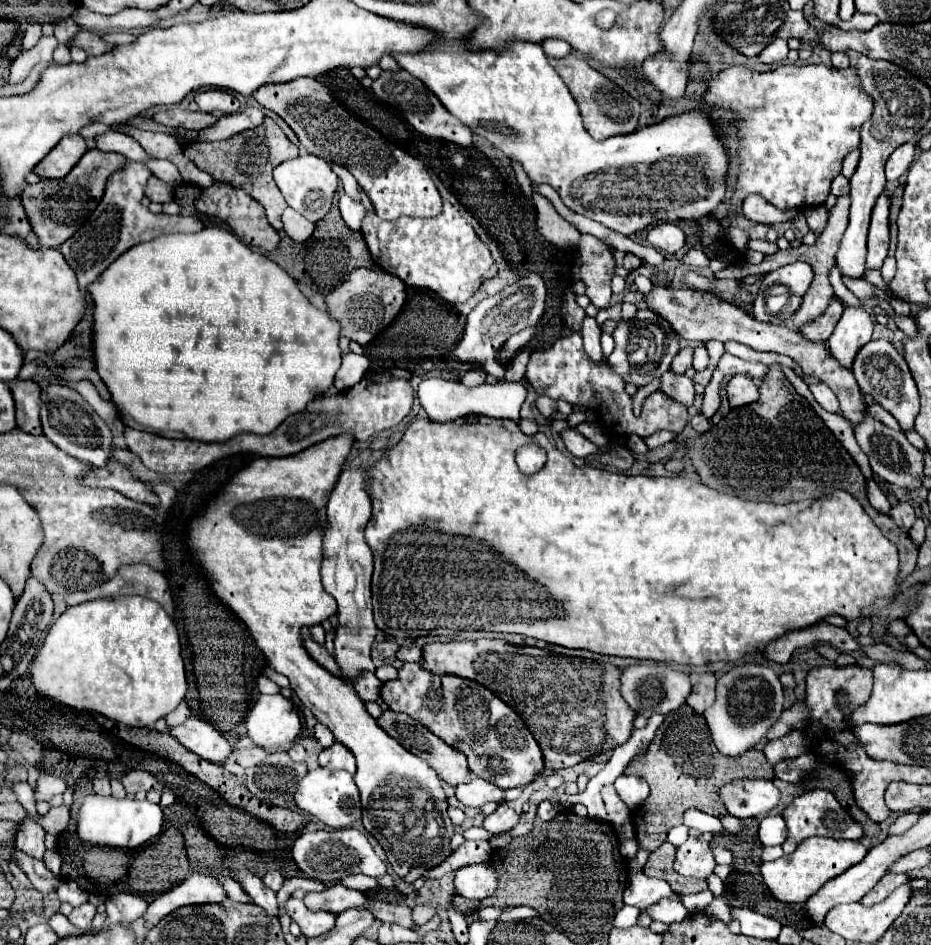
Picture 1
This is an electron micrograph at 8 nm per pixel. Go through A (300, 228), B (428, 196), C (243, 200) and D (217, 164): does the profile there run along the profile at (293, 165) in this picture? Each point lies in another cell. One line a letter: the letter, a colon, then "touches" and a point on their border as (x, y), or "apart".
A: touches (301, 214)
B: touches (319, 156)
C: apart
D: touches (276, 184)

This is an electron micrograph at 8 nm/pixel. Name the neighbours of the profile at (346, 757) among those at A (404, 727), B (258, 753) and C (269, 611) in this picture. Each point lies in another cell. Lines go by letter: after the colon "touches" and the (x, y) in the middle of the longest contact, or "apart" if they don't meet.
A: apart
B: apart
C: touches (351, 752)

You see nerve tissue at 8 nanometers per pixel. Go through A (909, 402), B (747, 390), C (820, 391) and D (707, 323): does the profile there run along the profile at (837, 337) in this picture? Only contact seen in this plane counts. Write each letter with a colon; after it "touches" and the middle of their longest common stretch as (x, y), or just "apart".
A: touches (858, 352)
B: apart
C: apart
D: touches (836, 359)

